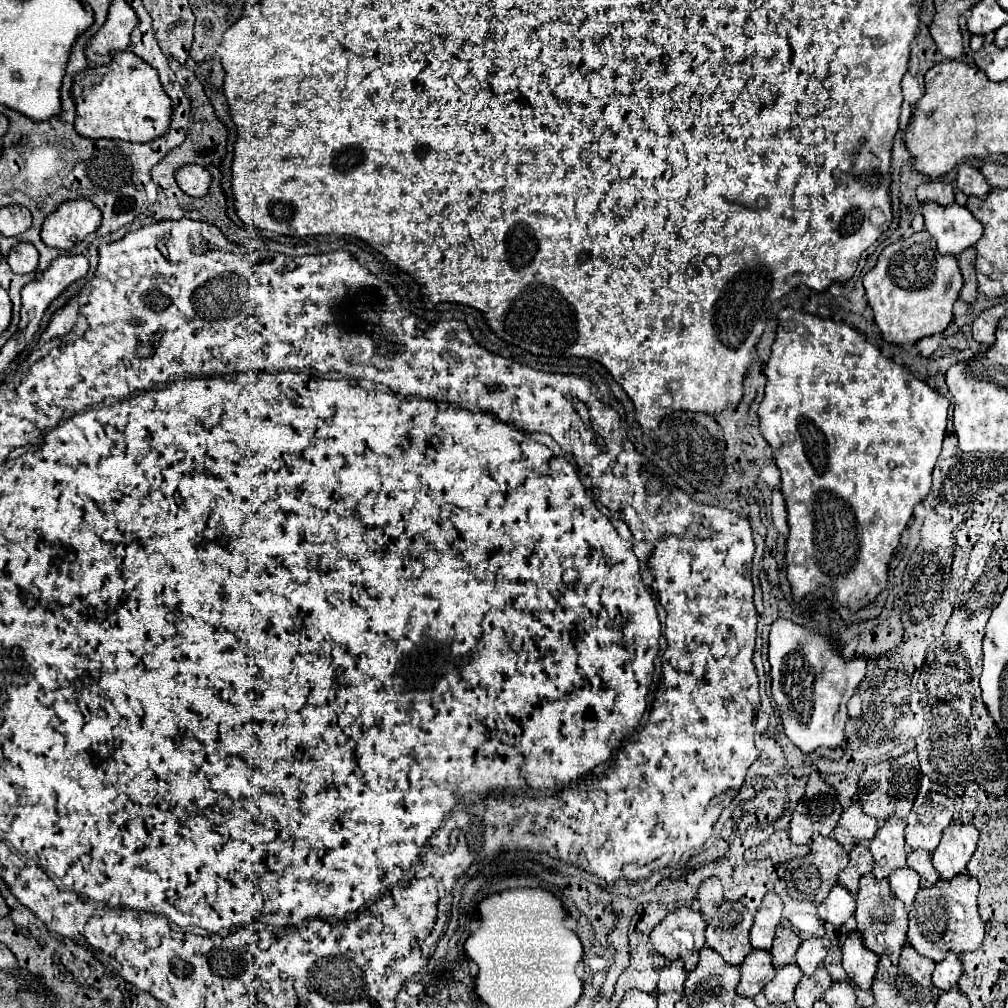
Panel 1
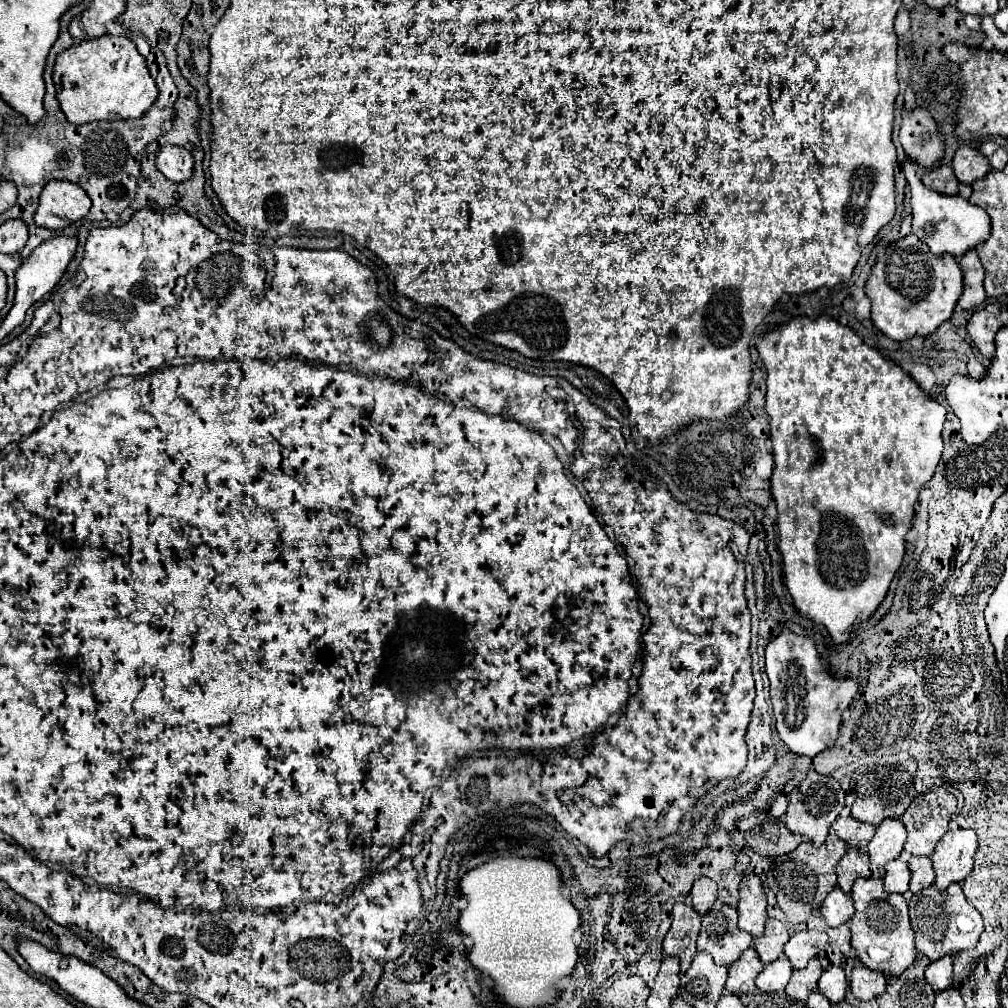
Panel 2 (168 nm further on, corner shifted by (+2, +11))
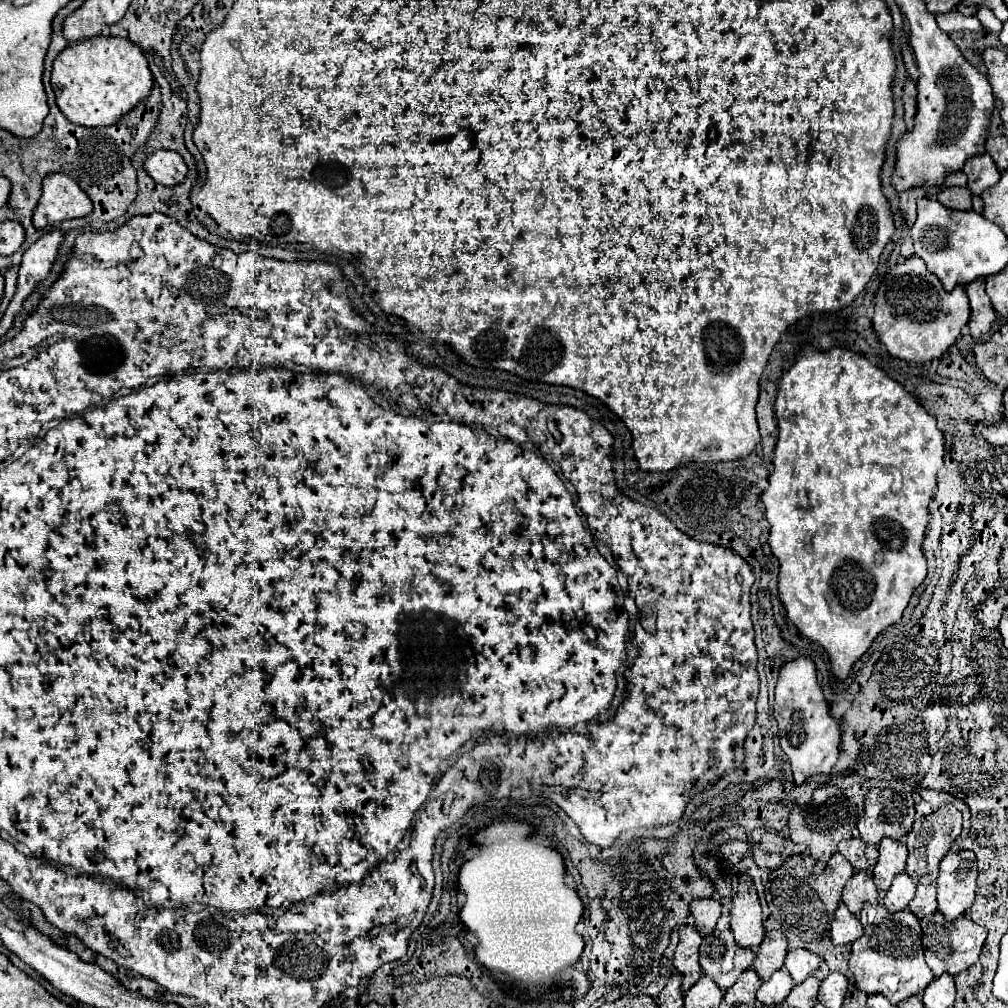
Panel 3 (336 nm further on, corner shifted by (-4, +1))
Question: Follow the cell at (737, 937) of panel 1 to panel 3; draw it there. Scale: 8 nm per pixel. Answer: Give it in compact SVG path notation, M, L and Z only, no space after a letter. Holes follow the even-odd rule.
M714 930L704 936L700 946L700 968L720 988L730 988L738 976L752 966L756 954L752 948L740 948L732 938L732 930Z

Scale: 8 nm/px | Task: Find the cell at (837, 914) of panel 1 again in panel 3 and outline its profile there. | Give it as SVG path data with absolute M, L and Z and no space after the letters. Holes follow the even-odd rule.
M840 904L834 920L832 920L832 942L834 944L852 944L856 938L860 938L864 932L860 920L844 906Z

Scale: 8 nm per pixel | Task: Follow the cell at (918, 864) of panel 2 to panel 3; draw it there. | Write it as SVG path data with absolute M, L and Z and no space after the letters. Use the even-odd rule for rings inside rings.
M918 884L916 886L916 896L908 906L916 918L924 918L928 914L932 914L938 908L936 902L936 886L934 884Z

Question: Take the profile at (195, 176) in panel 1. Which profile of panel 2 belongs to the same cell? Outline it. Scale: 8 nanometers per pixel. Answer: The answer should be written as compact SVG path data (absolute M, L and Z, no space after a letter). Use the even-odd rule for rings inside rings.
M164 146L156 154L156 168L172 182L184 182L194 172L194 158L182 146Z

